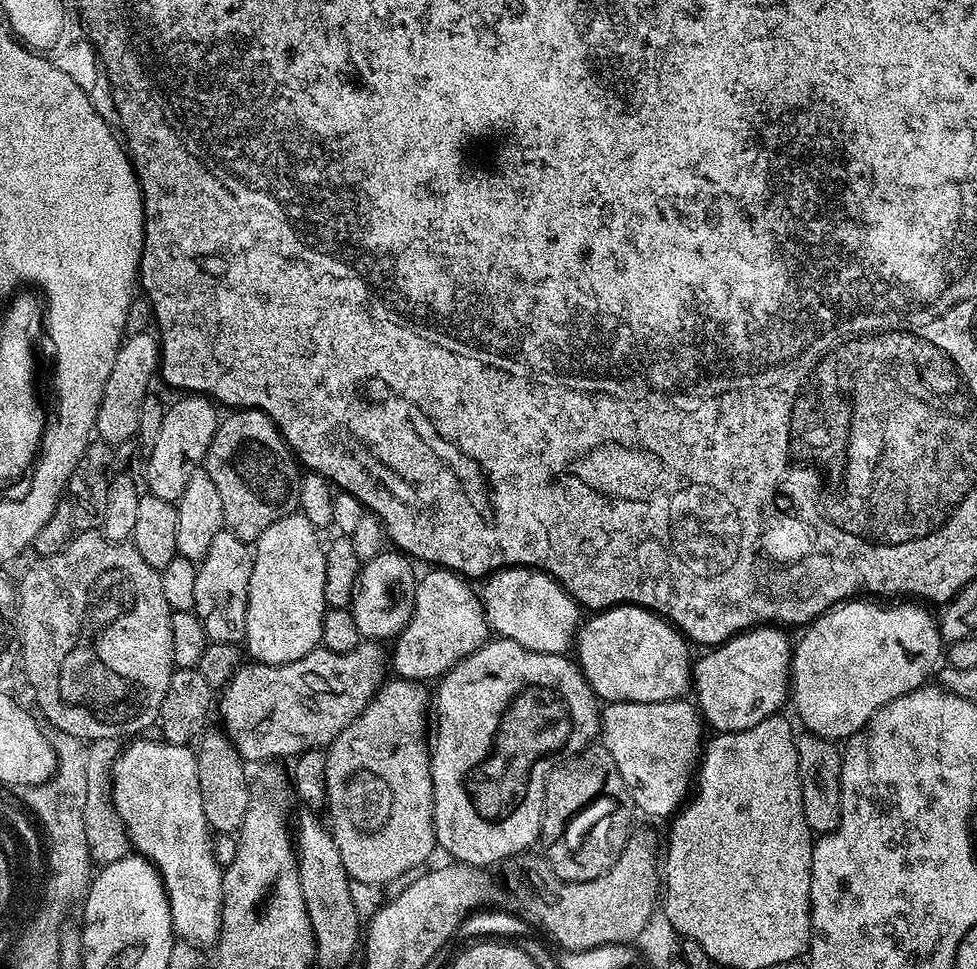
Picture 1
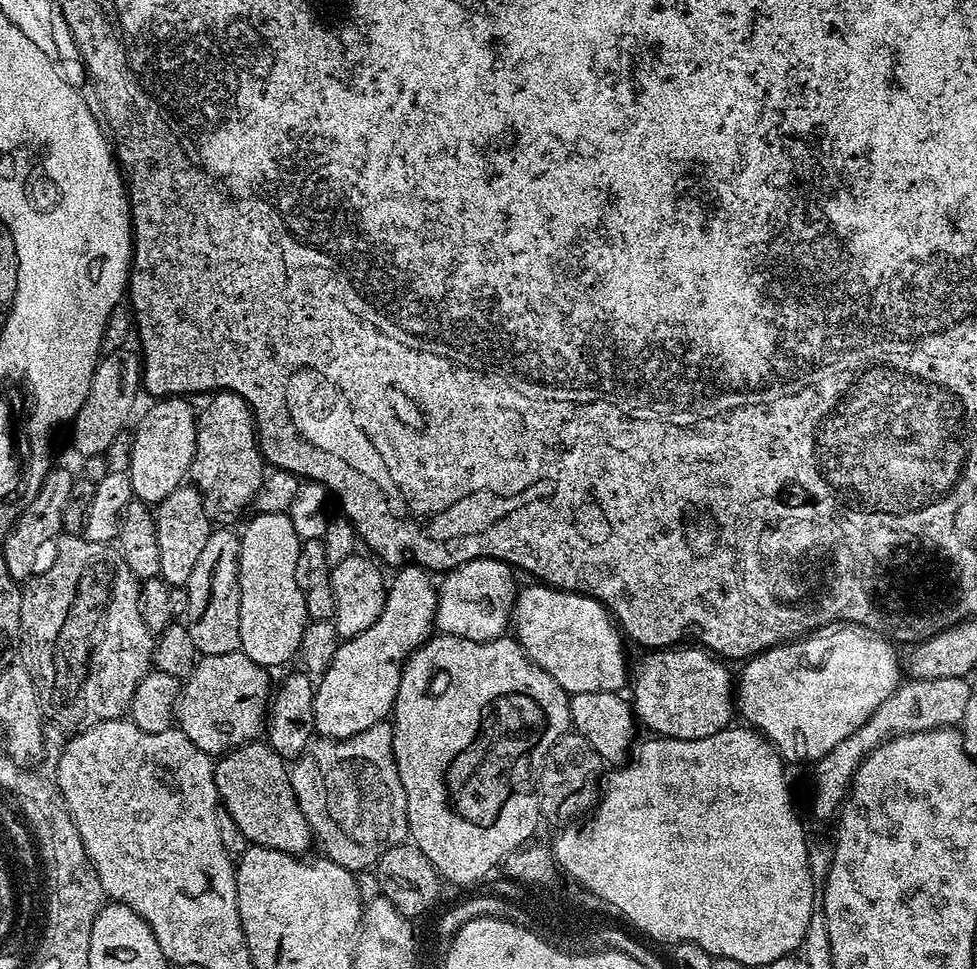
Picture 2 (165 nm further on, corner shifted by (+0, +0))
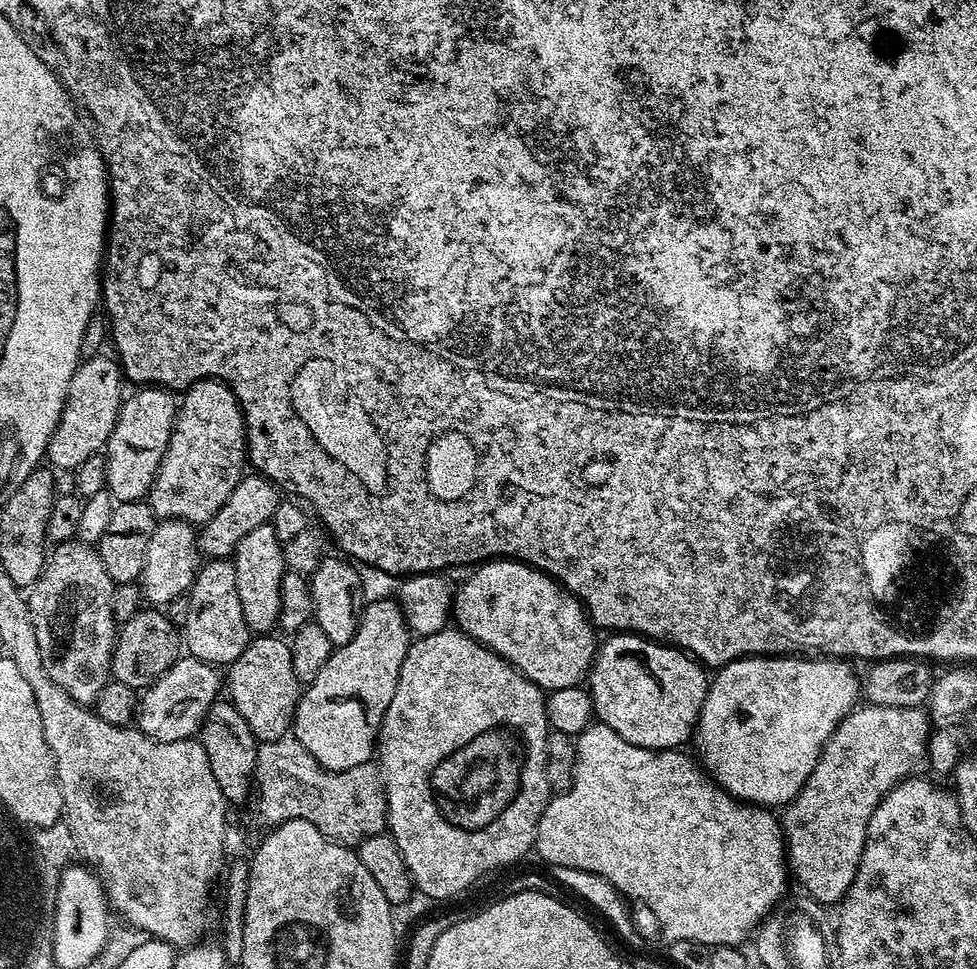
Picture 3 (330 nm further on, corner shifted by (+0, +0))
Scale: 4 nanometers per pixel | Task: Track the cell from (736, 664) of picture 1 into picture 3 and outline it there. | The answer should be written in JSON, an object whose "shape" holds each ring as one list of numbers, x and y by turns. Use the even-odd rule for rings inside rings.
{"shape":[[612,634,608,641,596,649,596,656,586,677,588,697,592,700,595,719,601,724,610,726,618,738,626,738,634,746,643,748,679,749,684,743,693,739,696,723,700,717,700,708,708,693,709,673,699,660,687,652,661,644,635,634]]}

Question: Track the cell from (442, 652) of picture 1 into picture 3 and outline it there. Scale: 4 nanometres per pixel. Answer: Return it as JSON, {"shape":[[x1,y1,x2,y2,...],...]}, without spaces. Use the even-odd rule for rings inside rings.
{"shape":[[395,599,363,605,354,638,339,645,326,666,318,670,318,678,301,691,292,732,326,770,350,770,373,759,382,718,390,698,394,698,409,643,408,624]]}

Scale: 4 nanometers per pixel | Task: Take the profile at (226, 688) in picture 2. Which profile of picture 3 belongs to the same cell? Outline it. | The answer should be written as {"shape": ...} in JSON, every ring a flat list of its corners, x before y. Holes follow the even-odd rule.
{"shape":[[184,654,152,684,143,689,135,710,134,724,151,740,178,742,191,740,199,733,200,725,208,719,208,712,222,692,222,676,213,665]]}

